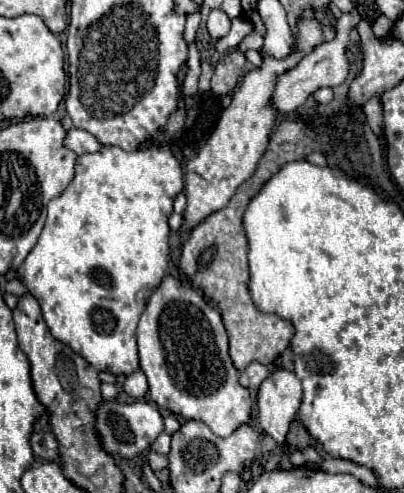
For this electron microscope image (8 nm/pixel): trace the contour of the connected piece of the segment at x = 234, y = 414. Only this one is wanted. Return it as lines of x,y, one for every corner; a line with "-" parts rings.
174,276
162,280
162,284
150,296
146,310
138,324
138,352
140,352
140,368
144,370
150,384
150,398
182,416
184,420
200,420
212,428
216,436
230,436
236,428
250,420
252,398
246,388
238,384
238,370
234,368
228,356
228,336
220,318
220,312
204,300
204,296
192,286
182,284

